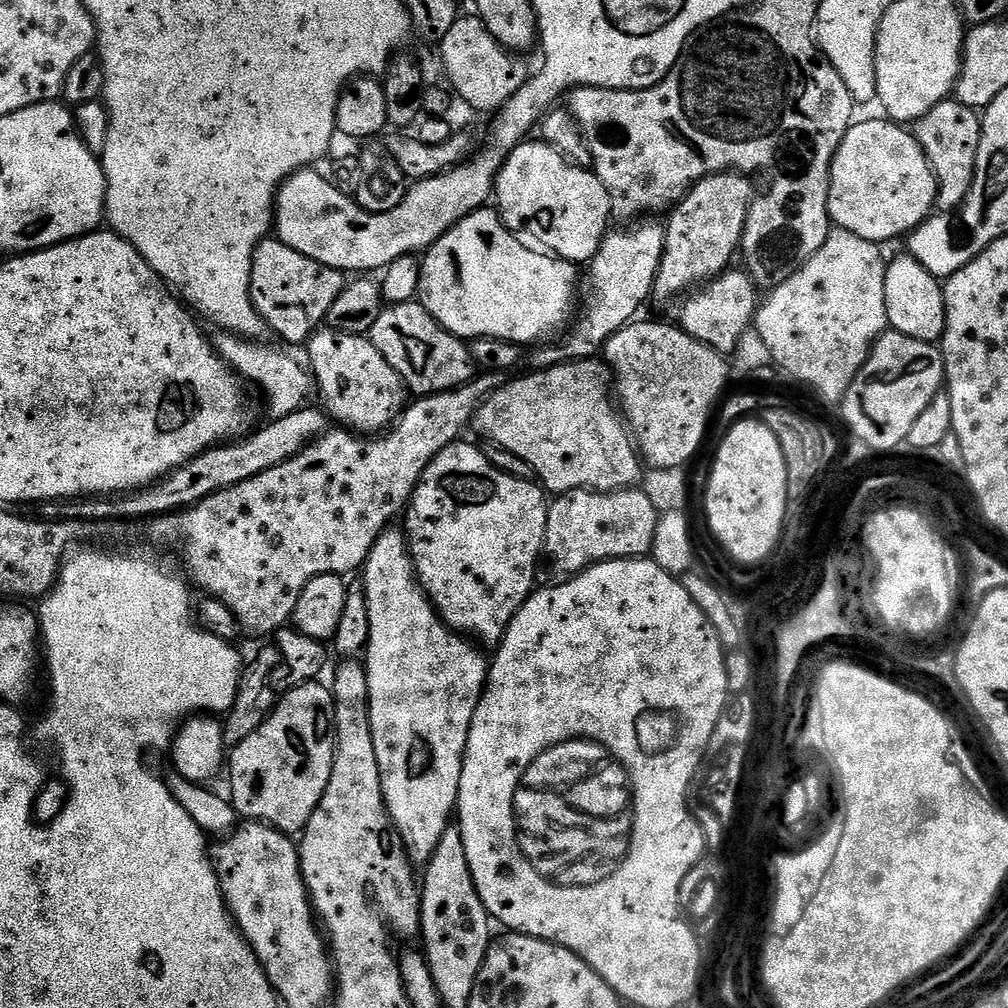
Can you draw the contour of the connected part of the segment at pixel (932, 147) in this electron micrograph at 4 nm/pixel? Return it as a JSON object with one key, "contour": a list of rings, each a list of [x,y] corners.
{"contour":[[[954,98],[943,100],[921,120],[915,121],[914,137],[926,154],[935,177],[935,207],[944,214],[959,209],[964,202],[972,169],[976,167],[976,151],[982,138],[981,113],[970,106],[962,106]]]}

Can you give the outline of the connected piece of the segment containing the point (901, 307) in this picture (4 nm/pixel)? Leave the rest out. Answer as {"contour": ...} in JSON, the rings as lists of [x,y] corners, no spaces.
{"contour":[[[901,254],[897,260],[886,264],[886,314],[893,332],[901,332],[910,338],[932,344],[944,334],[944,289],[937,277],[930,275],[914,257]]]}

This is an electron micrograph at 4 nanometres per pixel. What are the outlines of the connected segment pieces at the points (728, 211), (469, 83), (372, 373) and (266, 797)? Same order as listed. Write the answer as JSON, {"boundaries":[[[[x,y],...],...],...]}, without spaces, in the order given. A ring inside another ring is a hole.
{"boundaries":[[[[719,172],[713,176],[707,176],[692,185],[678,203],[671,209],[672,217],[666,220],[664,230],[664,253],[662,262],[658,266],[655,299],[668,300],[679,292],[687,293],[697,286],[703,286],[710,280],[729,271],[732,255],[740,252],[740,240],[744,237],[744,223],[748,217],[748,206],[754,195],[753,181],[749,177],[738,172]]],[[[475,14],[461,15],[439,41],[442,66],[449,80],[447,83],[460,97],[478,112],[499,111],[500,107],[525,85],[530,75],[524,61],[513,56],[486,30],[484,21]]],[[[324,326],[310,337],[306,351],[315,391],[320,391],[319,403],[335,423],[340,423],[337,425],[356,434],[380,434],[395,421],[402,385],[390,362],[382,358],[367,335],[352,336]]],[[[313,682],[289,687],[289,692],[279,697],[276,707],[272,709],[266,722],[262,722],[260,729],[231,749],[230,759],[226,764],[226,777],[232,783],[230,799],[233,808],[245,821],[267,824],[285,834],[300,834],[322,802],[322,794],[326,794],[336,753],[332,727],[332,694],[322,685],[323,683]]]]}

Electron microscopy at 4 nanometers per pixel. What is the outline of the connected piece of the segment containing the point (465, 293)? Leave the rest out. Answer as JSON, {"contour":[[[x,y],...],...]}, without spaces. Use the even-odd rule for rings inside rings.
{"contour":[[[488,206],[472,212],[464,220],[457,221],[423,253],[419,303],[424,305],[425,310],[442,327],[468,342],[492,336],[496,340],[509,340],[521,346],[529,346],[528,344],[534,343],[535,340],[544,342],[555,337],[552,335],[560,327],[563,329],[574,316],[574,305],[578,300],[577,265],[544,250],[535,252],[534,249],[527,248],[520,239],[517,233],[510,231],[500,221],[499,211]]]}

